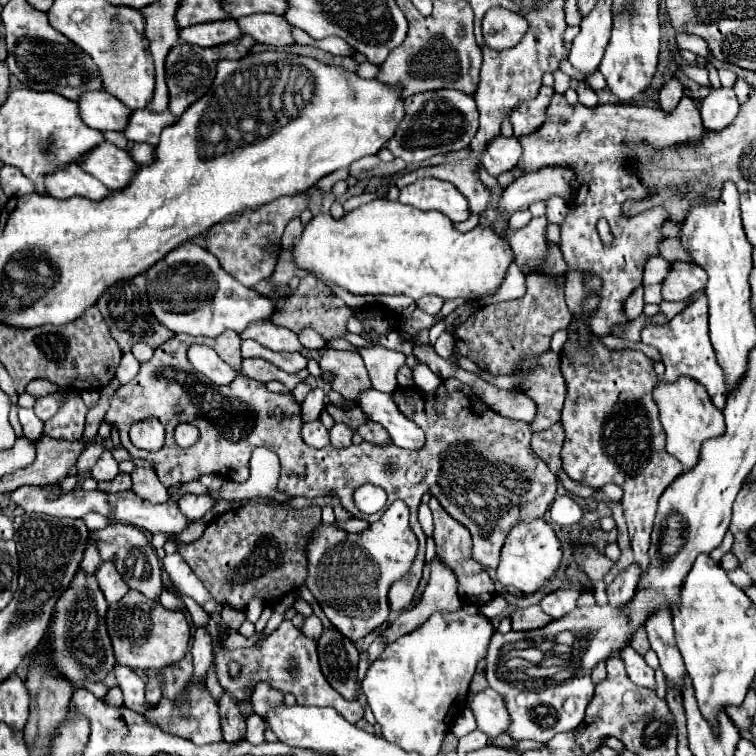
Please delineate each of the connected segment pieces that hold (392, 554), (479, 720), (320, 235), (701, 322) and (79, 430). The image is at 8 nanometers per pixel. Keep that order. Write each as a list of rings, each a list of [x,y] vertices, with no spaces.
[[[394,501],[380,521],[362,533],[346,533],[332,525],[320,525],[316,539],[308,543],[306,585],[318,599],[324,615],[350,641],[358,641],[388,621],[388,587],[408,573],[418,543],[408,523],[408,507]]]
[[[490,687],[480,693],[470,693],[468,707],[474,713],[478,729],[488,737],[498,737],[504,733],[504,727],[508,727],[508,711],[504,701]]]
[[[372,201],[362,205],[342,219],[332,219],[330,215],[314,217],[306,227],[302,237],[292,247],[294,259],[302,269],[316,271],[320,279],[332,281],[356,295],[406,295],[414,301],[422,295],[438,295],[446,299],[482,299],[494,295],[502,285],[510,263],[514,263],[514,253],[510,245],[492,227],[476,225],[474,229],[460,233],[454,223],[440,211],[420,211],[398,201]]]
[[[700,295],[692,305],[688,305],[668,325],[646,327],[642,331],[642,341],[660,349],[662,363],[666,365],[666,371],[664,371],[666,383],[674,383],[680,377],[690,377],[706,387],[708,395],[712,397],[712,403],[718,409],[724,409],[728,395],[726,381],[716,363],[716,353],[712,351],[712,343],[708,337],[708,299],[706,299],[706,295]]]
[[[65,386],[66,401],[60,405],[58,413],[46,423],[44,435],[54,439],[82,439],[84,433],[84,419],[86,419],[86,405],[80,397],[80,391]]]

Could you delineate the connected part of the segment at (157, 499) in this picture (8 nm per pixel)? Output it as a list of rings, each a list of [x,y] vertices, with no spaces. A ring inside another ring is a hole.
[[[134,467],[130,473],[132,477],[132,491],[150,503],[166,503],[170,499],[168,489],[156,479],[152,467]]]

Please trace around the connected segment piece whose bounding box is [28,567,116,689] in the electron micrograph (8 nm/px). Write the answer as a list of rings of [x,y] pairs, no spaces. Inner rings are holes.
[[[80,567],[72,579],[72,583],[68,585],[68,589],[60,595],[50,625],[46,629],[46,635],[40,643],[40,647],[36,647],[34,651],[30,651],[28,655],[28,663],[40,653],[44,651],[52,671],[62,677],[68,679],[72,683],[74,689],[84,689],[84,685],[88,681],[104,681],[104,677],[114,669],[116,659],[114,659],[114,651],[112,651],[112,641],[106,629],[106,611],[108,611],[108,603],[98,587],[98,581],[92,575],[86,575]]]

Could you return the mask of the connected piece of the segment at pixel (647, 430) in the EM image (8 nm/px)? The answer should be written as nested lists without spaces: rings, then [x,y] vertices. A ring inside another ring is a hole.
[[[588,295],[582,301],[582,315],[574,315],[566,329],[568,341],[562,349],[562,371],[568,383],[568,399],[562,411],[562,427],[566,431],[562,447],[562,469],[570,475],[570,479],[592,489],[599,489],[606,483],[616,483],[624,489],[622,507],[628,523],[630,545],[634,551],[634,561],[644,569],[648,567],[650,533],[658,499],[666,487],[684,473],[684,467],[666,451],[666,435],[658,417],[658,405],[652,397],[652,391],[658,383],[654,361],[648,359],[642,351],[610,351],[606,345],[602,345],[600,337],[596,337],[590,327],[584,325],[584,321],[598,309],[598,303],[598,295]]]

